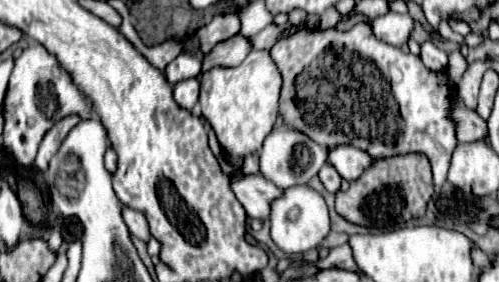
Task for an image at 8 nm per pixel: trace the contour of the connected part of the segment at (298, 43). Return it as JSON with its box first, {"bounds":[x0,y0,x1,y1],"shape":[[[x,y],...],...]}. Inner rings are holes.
{"bounds":[271,22,457,186],"shape":[[[359,22],[347,32],[341,32],[337,28],[303,28],[287,38],[277,40],[271,48],[271,58],[283,78],[279,96],[279,116],[283,118],[285,128],[303,132],[313,142],[325,148],[353,144],[377,160],[409,152],[423,152],[433,166],[435,186],[441,186],[445,182],[449,160],[457,146],[453,122],[447,118],[451,106],[451,88],[445,72],[431,72],[423,66],[419,56],[407,54],[401,48],[377,40],[367,22]],[[353,78],[357,80],[355,98]]]}

